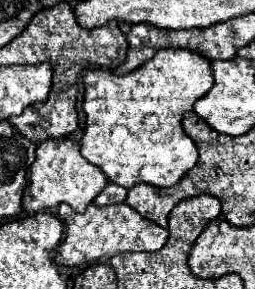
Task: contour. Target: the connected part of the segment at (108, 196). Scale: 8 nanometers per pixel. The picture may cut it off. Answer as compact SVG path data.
M109 183L105 187L105 191L101 191L97 197L95 197L95 205L115 205L115 203L121 203L125 201L125 195L127 195L127 189L119 187L117 183Z

